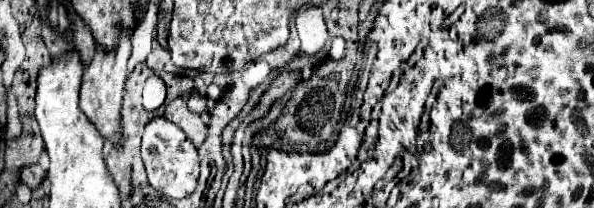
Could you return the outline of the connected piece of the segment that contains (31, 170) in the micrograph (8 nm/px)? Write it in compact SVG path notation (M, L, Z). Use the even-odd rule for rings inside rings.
M27 165L21 169L21 181L25 181L31 189L35 189L45 179L45 171L39 165Z

